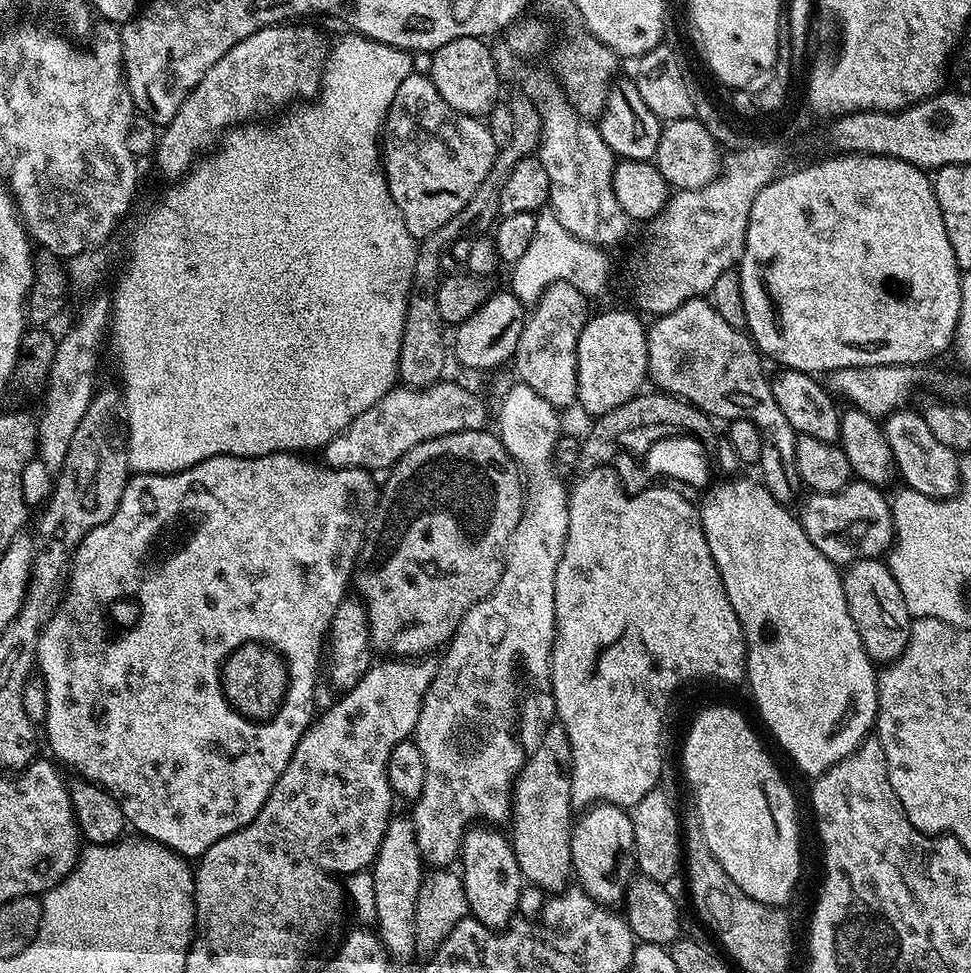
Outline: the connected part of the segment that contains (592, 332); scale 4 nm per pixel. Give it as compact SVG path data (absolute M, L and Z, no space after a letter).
M635 311L632 312L600 312L597 316L595 313L585 324L582 334L578 338L576 398L579 407L582 406L589 412L589 417L595 418L622 406L622 402L632 399L645 387L645 385L643 386L644 380L646 384L648 376L648 334L646 324L639 320L641 317Z

